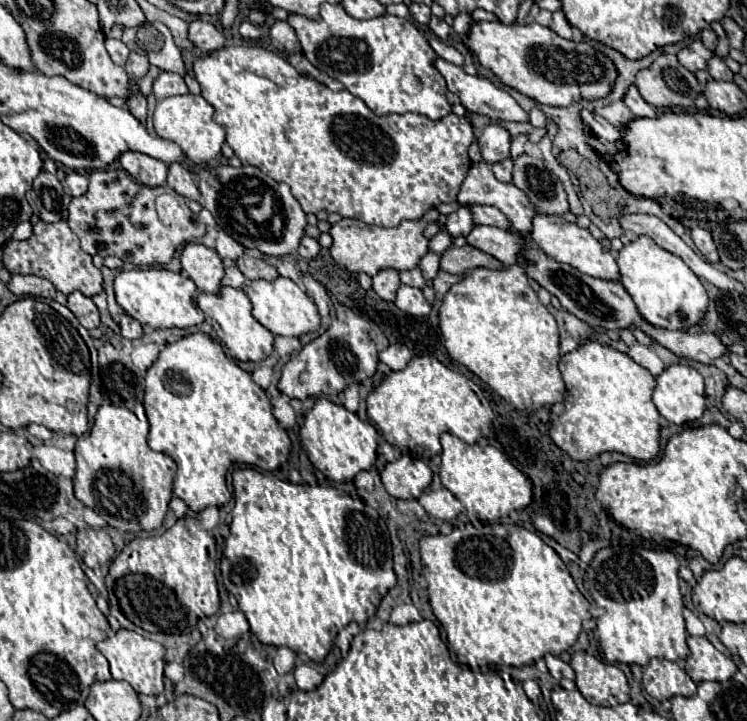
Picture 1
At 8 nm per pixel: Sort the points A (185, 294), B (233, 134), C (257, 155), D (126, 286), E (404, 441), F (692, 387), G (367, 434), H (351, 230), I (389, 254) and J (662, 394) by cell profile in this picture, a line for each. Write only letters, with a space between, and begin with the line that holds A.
A D
B C
E
F J
G
H I

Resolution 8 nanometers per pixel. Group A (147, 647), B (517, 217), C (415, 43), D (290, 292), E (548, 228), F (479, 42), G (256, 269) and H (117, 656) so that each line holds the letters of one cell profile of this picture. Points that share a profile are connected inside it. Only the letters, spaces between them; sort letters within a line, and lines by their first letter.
A H
B
C
D
E
F
G

